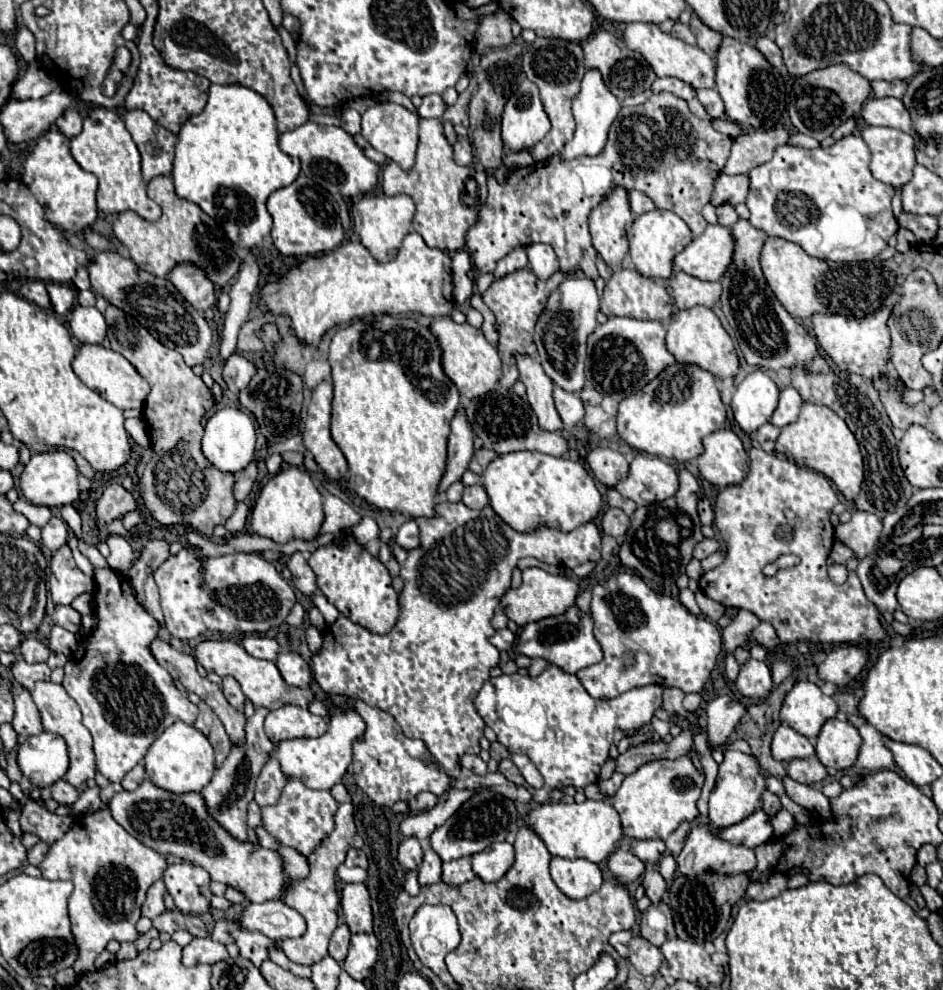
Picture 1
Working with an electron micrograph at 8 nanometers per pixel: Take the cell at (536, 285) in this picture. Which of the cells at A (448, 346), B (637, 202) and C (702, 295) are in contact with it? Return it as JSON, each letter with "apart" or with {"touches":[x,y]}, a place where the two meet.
{"A":{"touches":[501,365]},"B":"apart","C":"apart"}

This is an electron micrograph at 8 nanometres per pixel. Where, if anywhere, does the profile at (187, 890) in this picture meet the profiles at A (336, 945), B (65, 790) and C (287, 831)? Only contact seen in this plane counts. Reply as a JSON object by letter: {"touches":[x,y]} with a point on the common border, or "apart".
{"A":"apart","B":"apart","C":"apart"}

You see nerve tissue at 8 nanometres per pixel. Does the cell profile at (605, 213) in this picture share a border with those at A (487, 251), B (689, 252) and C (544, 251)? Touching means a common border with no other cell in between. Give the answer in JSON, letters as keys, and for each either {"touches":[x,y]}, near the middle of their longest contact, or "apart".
{"A":{"touches":[594,207]},"B":"apart","C":"apart"}

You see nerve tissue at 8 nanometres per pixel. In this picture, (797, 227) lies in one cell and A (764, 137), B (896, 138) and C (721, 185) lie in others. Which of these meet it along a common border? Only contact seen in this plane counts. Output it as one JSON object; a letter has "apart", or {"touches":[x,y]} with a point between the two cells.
{"A":{"touches":[768,159]},"B":{"touches":[870,161]},"C":{"touches":[748,188]}}

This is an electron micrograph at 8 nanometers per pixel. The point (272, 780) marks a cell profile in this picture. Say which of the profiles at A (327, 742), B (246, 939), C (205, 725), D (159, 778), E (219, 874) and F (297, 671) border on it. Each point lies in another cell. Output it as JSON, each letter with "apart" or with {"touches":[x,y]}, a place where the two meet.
{"A":{"touches":[279,765]},"B":"apart","C":"apart","D":"apart","E":"apart","F":"apart"}

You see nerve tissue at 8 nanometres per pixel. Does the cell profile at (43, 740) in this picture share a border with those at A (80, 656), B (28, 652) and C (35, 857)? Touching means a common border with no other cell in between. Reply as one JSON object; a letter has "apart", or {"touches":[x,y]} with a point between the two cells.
{"A":"apart","B":"apart","C":"apart"}

